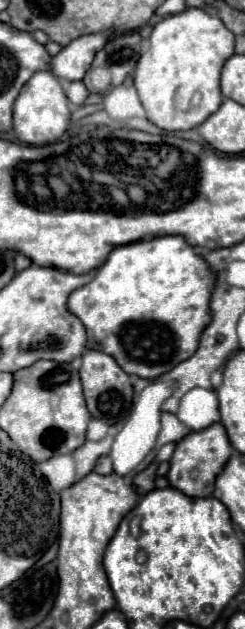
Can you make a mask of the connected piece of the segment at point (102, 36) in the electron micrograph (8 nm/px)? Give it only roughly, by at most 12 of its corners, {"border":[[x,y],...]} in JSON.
{"border":[[110,32],[72,40],[52,56],[50,72],[82,80]]}

